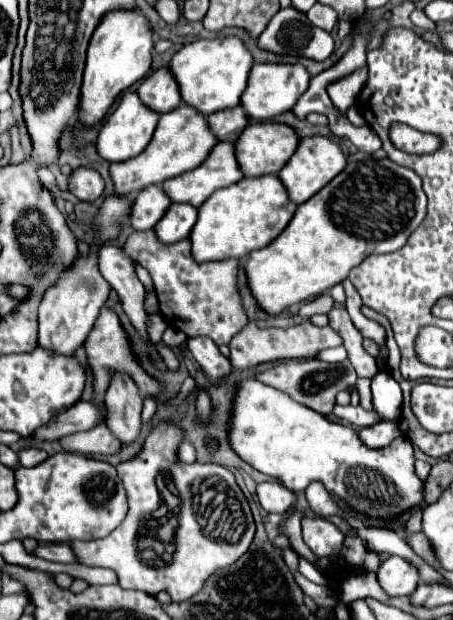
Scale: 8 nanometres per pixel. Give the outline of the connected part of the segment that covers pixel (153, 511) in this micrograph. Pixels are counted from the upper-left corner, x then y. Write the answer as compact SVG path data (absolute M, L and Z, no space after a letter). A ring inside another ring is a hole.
M160 422L160 424L152 426L150 434L142 442L140 452L132 460L116 466L118 476L126 490L126 498L128 498L128 514L122 520L122 524L110 536L106 536L102 540L90 540L90 542L72 540L70 542L70 546L74 548L74 556L78 556L80 564L110 568L116 572L118 584L122 588L140 590L150 596L156 596L158 592L168 592L172 602L190 600L190 596L198 594L202 584L206 584L206 580L218 568L234 564L248 550L256 532L250 506L248 506L242 490L238 488L236 480L220 478L220 476L232 476L232 472L228 472L226 468L222 468L218 464L198 464L198 462L182 464L178 460L178 446L184 436L186 436L186 432L178 424L172 424L172 422ZM160 482L166 482L166 486L172 490L172 506L166 504L166 498L162 496L162 492L158 488ZM192 482L194 482L194 512L192 512L192 500L190 500L190 496L192 496L190 484Z

